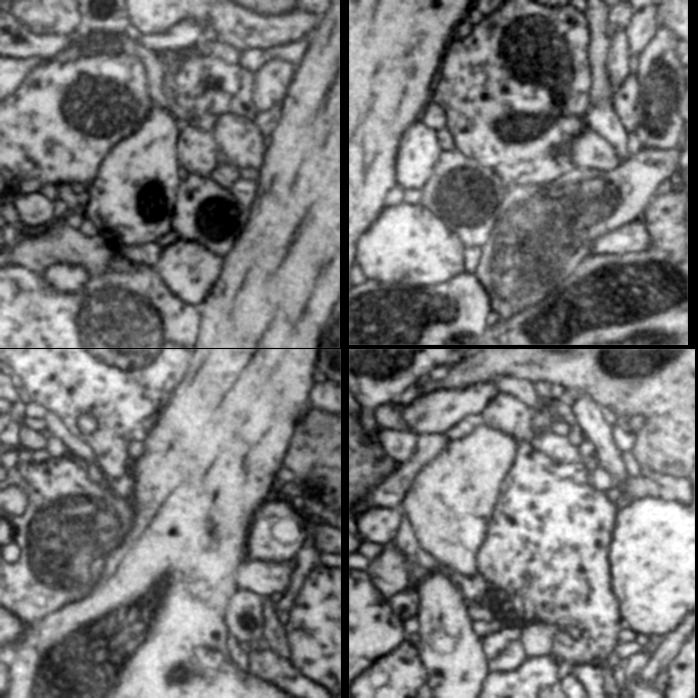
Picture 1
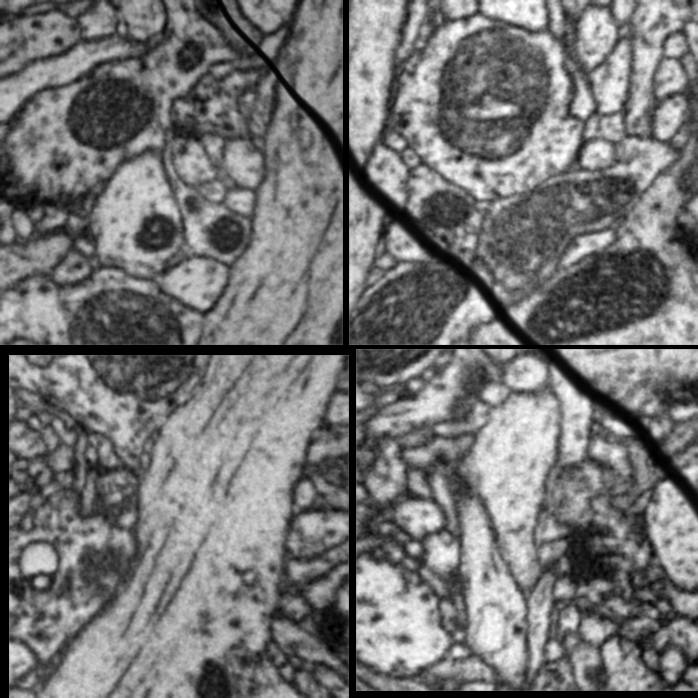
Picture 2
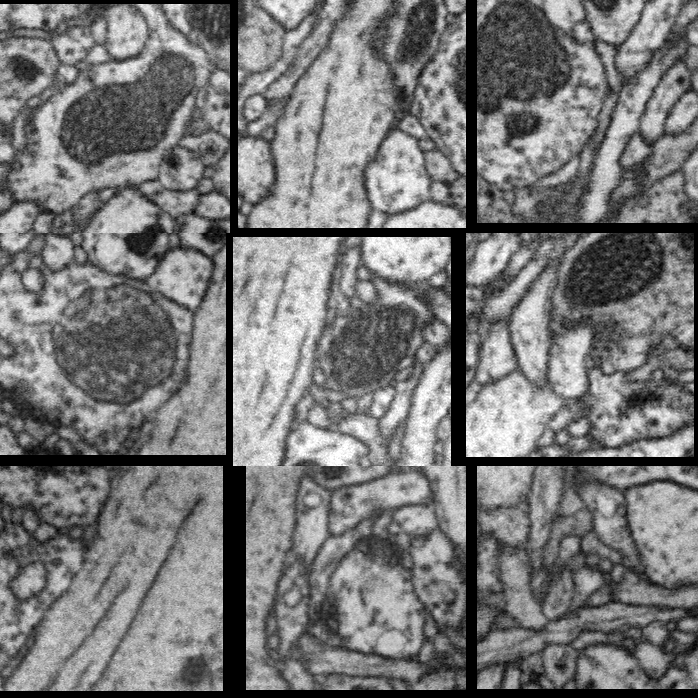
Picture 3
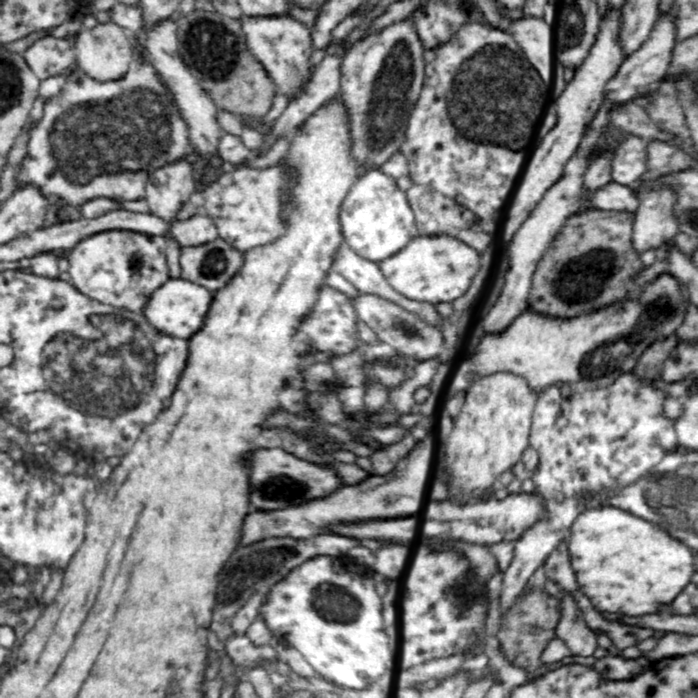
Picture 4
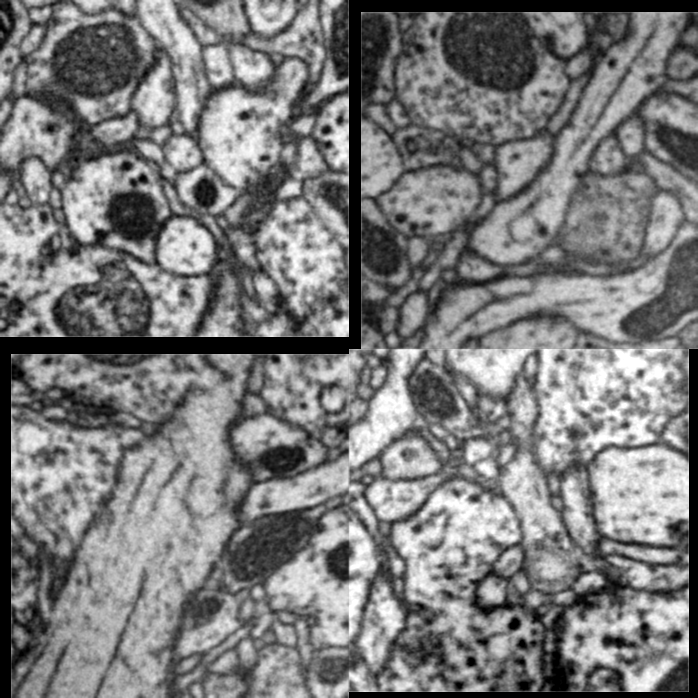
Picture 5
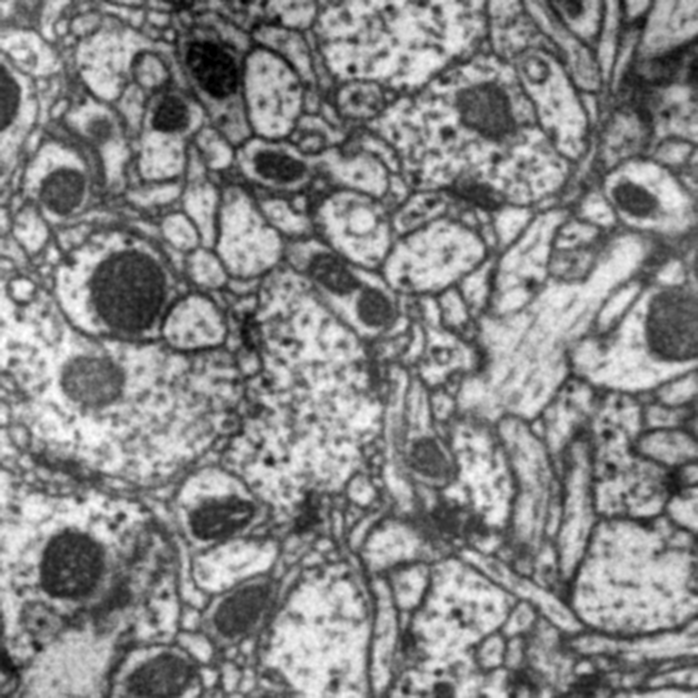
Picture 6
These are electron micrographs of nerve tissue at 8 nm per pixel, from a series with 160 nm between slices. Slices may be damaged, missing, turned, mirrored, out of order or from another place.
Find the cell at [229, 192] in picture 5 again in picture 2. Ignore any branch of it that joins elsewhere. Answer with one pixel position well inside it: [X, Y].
[214, 231]

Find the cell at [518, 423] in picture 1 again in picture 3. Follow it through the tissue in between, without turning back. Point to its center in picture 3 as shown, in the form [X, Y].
[497, 361]

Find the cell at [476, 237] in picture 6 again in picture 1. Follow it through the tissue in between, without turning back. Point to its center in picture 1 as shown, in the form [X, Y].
[408, 245]

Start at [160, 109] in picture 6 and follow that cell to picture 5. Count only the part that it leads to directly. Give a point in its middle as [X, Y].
[154, 103]

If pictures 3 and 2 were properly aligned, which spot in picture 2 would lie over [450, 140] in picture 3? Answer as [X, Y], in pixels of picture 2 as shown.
[425, 155]

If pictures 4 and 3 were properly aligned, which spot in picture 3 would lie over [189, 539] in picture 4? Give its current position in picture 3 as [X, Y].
[210, 527]

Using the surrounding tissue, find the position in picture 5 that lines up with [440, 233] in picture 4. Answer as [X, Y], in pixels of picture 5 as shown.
[431, 169]

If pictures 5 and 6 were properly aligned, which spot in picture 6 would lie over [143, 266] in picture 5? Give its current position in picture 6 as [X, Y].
[139, 337]

